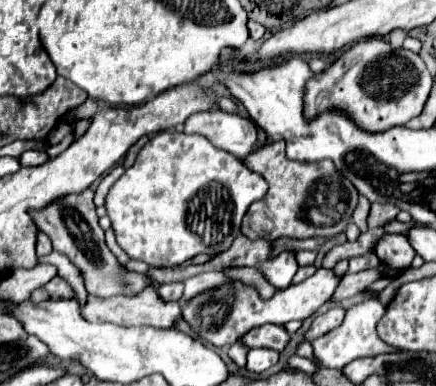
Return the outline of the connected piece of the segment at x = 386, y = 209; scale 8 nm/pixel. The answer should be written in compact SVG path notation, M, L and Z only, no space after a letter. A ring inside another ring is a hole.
M371 204L371 212L369 212L369 218L367 218L367 224L369 228L375 228L375 226L383 226L385 222L393 220L395 216L399 214L399 208L393 206L393 204Z

